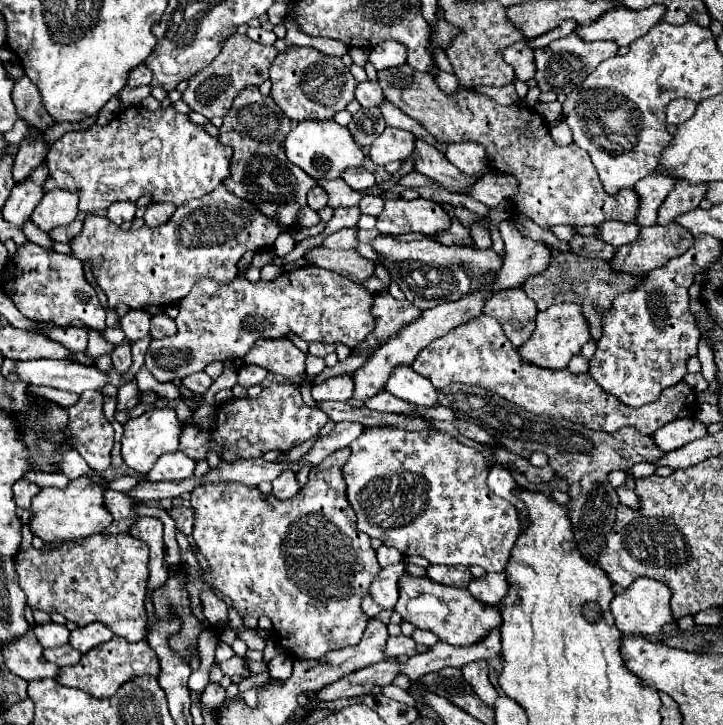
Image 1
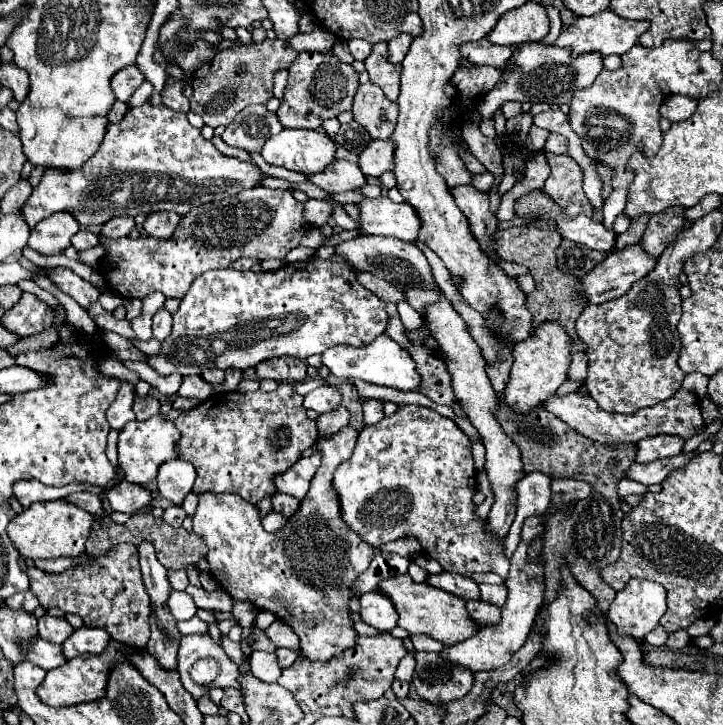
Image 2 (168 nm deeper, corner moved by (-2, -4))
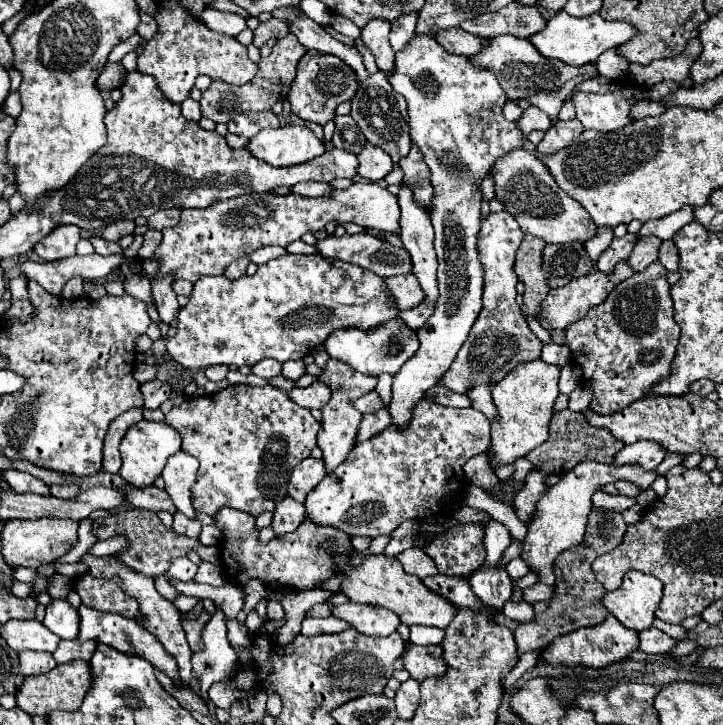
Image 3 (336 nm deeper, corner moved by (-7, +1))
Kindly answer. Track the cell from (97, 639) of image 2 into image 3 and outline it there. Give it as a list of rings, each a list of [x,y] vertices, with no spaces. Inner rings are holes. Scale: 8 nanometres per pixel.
[[[70,639],[70,641],[62,641],[52,655],[54,655],[56,663],[68,663],[68,661],[74,661],[74,659],[90,661],[94,651],[96,651],[96,641]]]

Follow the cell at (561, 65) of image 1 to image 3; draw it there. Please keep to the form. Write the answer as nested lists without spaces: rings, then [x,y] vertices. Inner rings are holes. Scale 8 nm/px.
[[[498,35],[498,37],[488,39],[488,45],[484,49],[480,49],[476,55],[472,55],[470,59],[472,59],[472,65],[490,69],[496,75],[496,79],[498,79],[500,87],[504,89],[504,93],[508,95],[508,99],[534,95],[538,91],[544,91],[544,93],[556,91],[560,85],[564,85],[566,81],[570,81],[572,77],[576,77],[580,73],[598,75],[598,71],[592,63],[584,65],[584,67],[572,67],[558,59],[546,59],[544,55],[540,55],[536,51],[536,47],[532,47],[532,43],[528,39],[520,39],[514,35]]]

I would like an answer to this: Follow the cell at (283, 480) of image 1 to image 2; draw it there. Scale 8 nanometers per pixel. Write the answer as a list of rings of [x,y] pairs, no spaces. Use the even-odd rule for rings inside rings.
[[[275,494],[273,496],[273,510],[291,516],[295,514],[295,510],[299,508],[299,500],[295,500],[295,496],[287,496],[287,494]]]

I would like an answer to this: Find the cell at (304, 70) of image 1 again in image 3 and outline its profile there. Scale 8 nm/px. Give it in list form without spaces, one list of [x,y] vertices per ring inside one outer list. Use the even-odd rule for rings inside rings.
[[[308,51],[298,63],[298,73],[288,93],[288,101],[290,101],[292,113],[298,115],[300,119],[326,125],[330,119],[334,119],[334,109],[342,101],[350,101],[356,95],[356,89],[358,89],[356,73],[344,61],[336,59],[334,55]]]

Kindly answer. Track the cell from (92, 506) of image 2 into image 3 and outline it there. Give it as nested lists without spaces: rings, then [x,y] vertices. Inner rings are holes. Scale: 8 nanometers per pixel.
[[[48,485],[50,495],[60,497],[60,499],[74,499],[80,493],[80,487],[76,485]]]

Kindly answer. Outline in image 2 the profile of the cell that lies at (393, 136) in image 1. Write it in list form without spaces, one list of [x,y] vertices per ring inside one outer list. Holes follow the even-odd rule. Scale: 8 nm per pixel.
[[[373,140],[359,156],[359,168],[365,176],[381,176],[391,170],[395,156],[395,148],[391,148],[391,140]]]

